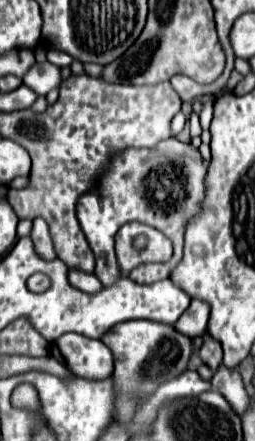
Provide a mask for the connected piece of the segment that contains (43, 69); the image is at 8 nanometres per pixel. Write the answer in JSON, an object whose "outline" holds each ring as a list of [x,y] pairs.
{"outline":[[[35,62],[29,68],[29,72],[23,76],[23,84],[29,86],[39,96],[45,96],[49,90],[53,90],[55,86],[61,84],[59,68],[53,66],[51,62],[41,62],[41,64]]]}

